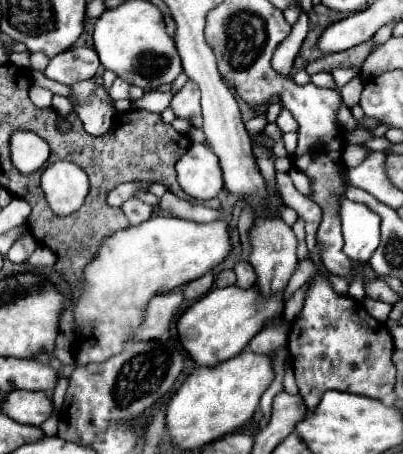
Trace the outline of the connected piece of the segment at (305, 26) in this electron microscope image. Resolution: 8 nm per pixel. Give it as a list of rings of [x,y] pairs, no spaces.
[[[300,16],[298,21],[295,22],[295,26],[291,28],[291,34],[279,44],[279,48],[275,48],[273,52],[273,58],[271,58],[271,65],[273,69],[281,75],[287,76],[291,72],[295,54],[305,38],[305,34],[308,34],[310,30],[308,16]]]

